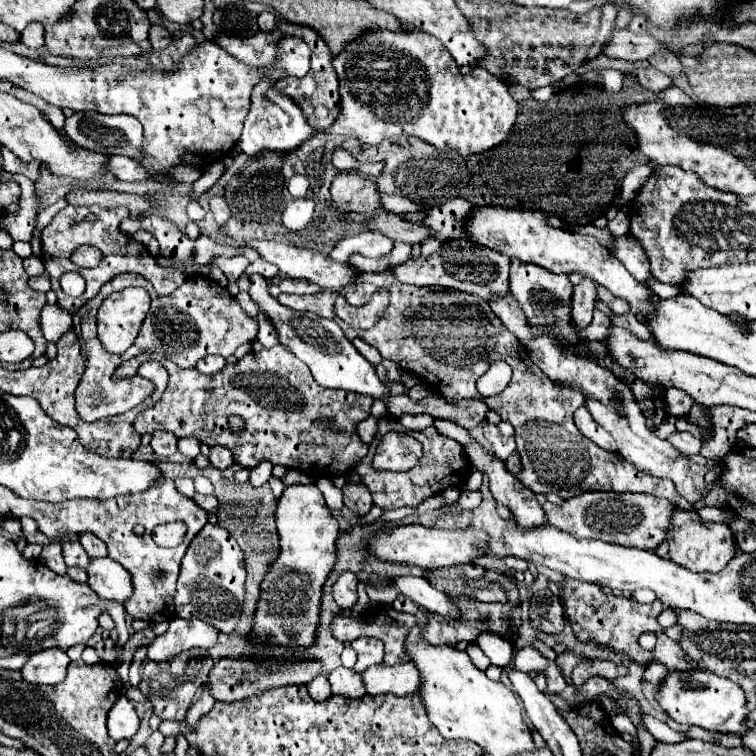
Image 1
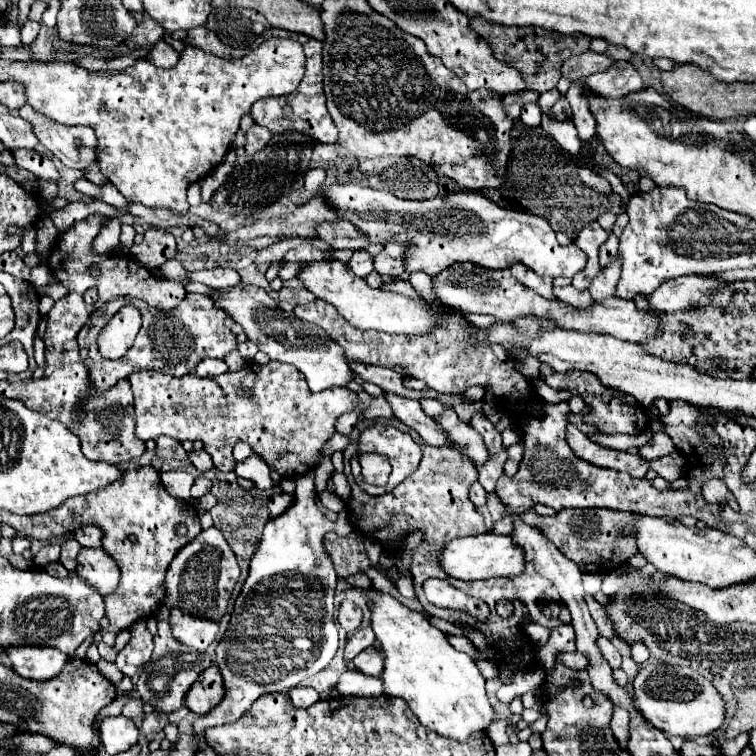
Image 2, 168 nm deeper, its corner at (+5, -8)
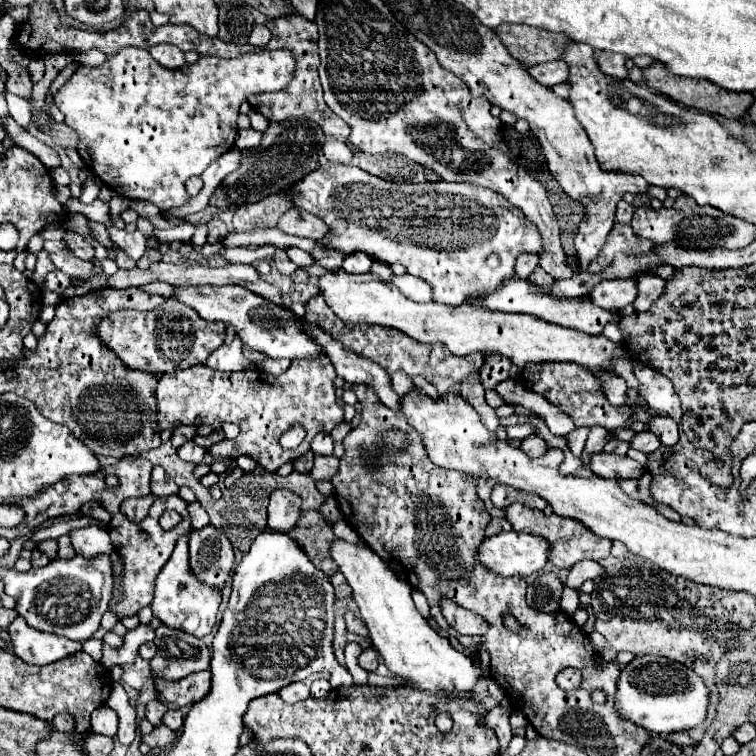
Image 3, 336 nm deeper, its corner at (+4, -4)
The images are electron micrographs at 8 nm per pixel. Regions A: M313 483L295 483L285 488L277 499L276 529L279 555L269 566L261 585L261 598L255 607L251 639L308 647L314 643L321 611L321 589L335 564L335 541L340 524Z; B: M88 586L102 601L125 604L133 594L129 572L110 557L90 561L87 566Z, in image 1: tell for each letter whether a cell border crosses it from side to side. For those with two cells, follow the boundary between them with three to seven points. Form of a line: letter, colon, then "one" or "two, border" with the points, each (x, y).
A: one
B: one

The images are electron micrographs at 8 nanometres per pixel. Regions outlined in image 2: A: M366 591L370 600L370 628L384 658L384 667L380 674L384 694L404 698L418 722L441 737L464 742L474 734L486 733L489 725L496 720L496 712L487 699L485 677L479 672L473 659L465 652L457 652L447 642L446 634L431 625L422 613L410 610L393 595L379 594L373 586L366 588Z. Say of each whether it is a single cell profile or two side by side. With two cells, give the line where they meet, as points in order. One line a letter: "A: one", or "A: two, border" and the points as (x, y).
A: one

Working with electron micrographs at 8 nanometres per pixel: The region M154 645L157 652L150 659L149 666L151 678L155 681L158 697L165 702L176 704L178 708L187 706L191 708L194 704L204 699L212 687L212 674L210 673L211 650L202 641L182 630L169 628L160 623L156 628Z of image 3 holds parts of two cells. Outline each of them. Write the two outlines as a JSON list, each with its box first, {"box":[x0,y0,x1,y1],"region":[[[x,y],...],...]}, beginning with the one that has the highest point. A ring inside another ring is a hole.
[{"box":[150,623,211,682],"region":[[[160,623],[154,645],[157,652],[150,659],[151,678],[174,682],[189,674],[210,669],[211,650],[202,641],[182,630]]]},{"box":[155,670,212,708],"region":[[[209,670],[189,674],[181,680],[168,682],[162,678],[155,679],[158,697],[165,702],[176,704],[178,708],[194,704],[204,699],[212,687],[212,674]]]}]

